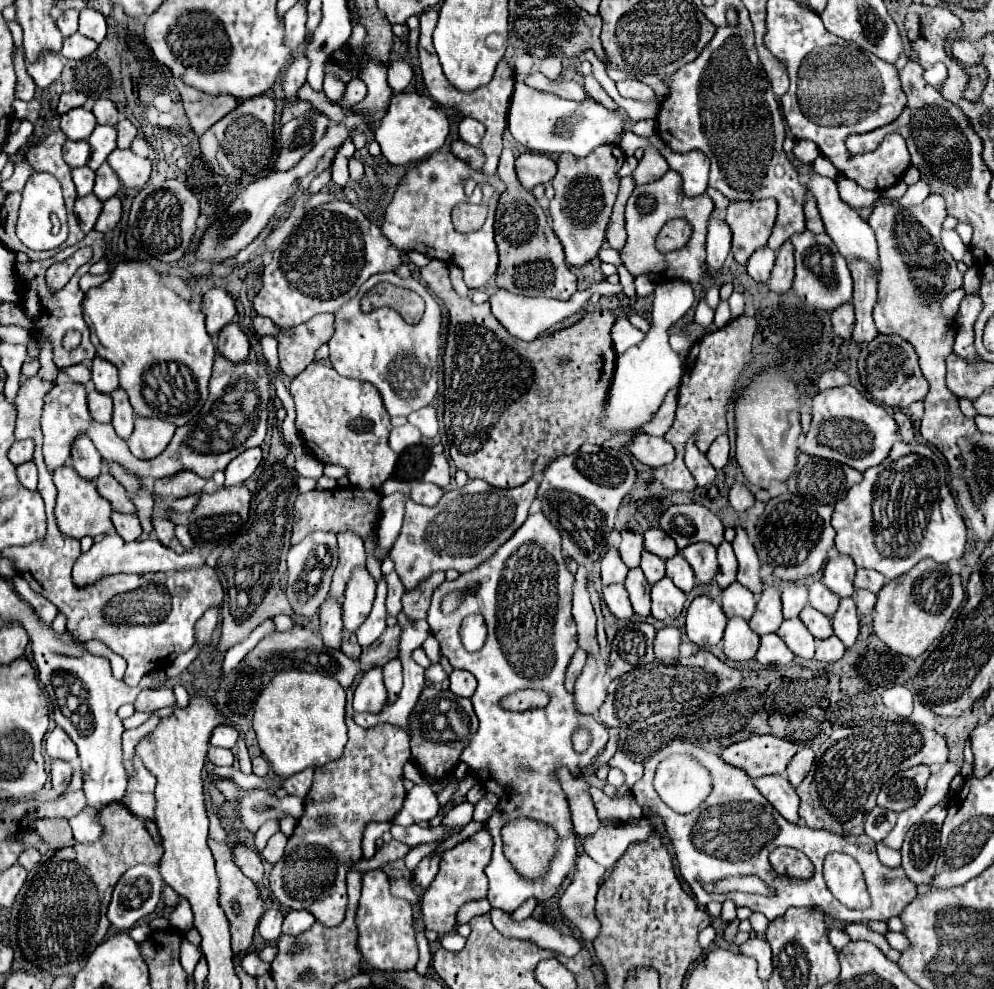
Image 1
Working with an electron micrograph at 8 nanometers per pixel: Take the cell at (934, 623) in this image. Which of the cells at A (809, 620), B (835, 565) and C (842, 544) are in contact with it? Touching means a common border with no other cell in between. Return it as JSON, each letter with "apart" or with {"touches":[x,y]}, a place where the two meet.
{"A":"apart","B":"apart","C":{"touches":[916,564]}}

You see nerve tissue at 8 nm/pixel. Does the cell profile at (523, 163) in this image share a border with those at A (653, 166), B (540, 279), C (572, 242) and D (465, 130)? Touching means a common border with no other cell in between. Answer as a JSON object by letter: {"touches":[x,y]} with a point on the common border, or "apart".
{"A":"apart","B":{"touches":[518,176]},"C":{"touches":[556,170]},"D":"apart"}

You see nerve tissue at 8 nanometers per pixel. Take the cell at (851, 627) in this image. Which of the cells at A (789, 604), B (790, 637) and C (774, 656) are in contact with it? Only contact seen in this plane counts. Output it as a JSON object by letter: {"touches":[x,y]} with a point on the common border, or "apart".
{"A":"apart","B":"apart","C":"apart"}

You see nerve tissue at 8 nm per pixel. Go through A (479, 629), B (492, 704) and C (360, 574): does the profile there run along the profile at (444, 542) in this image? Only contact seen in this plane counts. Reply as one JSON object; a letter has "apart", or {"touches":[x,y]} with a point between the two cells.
{"A":"apart","B":{"touches":[497,549]},"C":"apart"}

